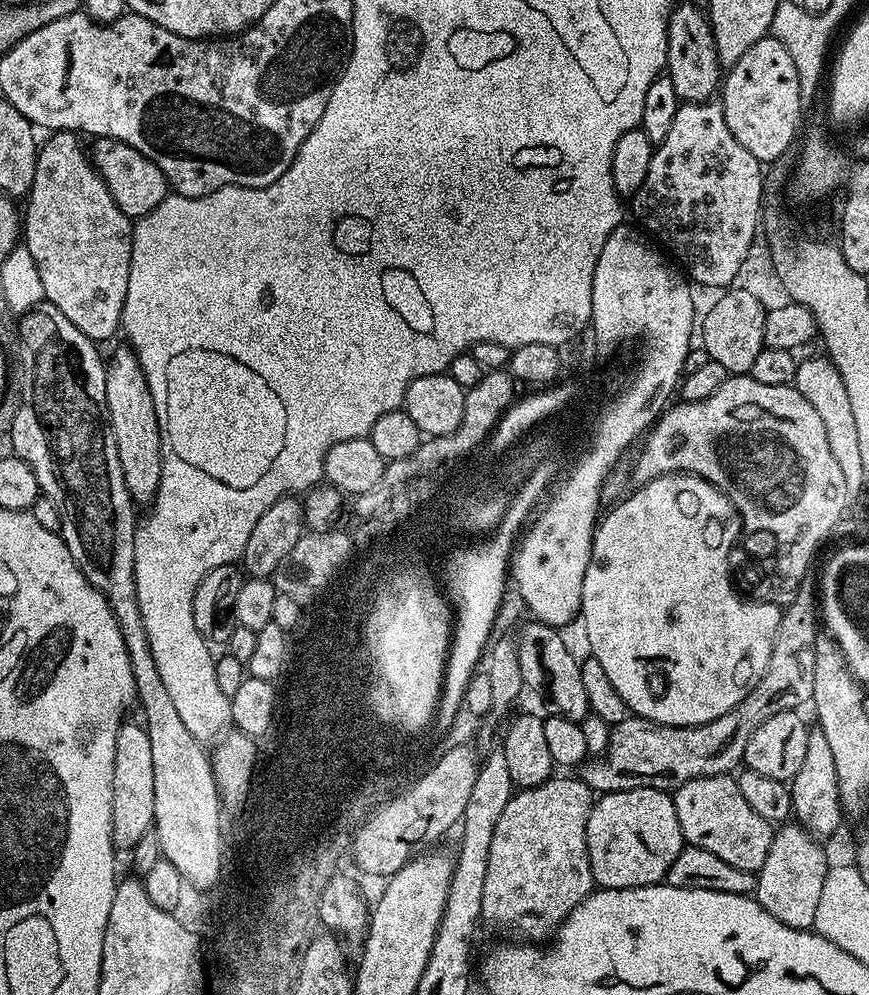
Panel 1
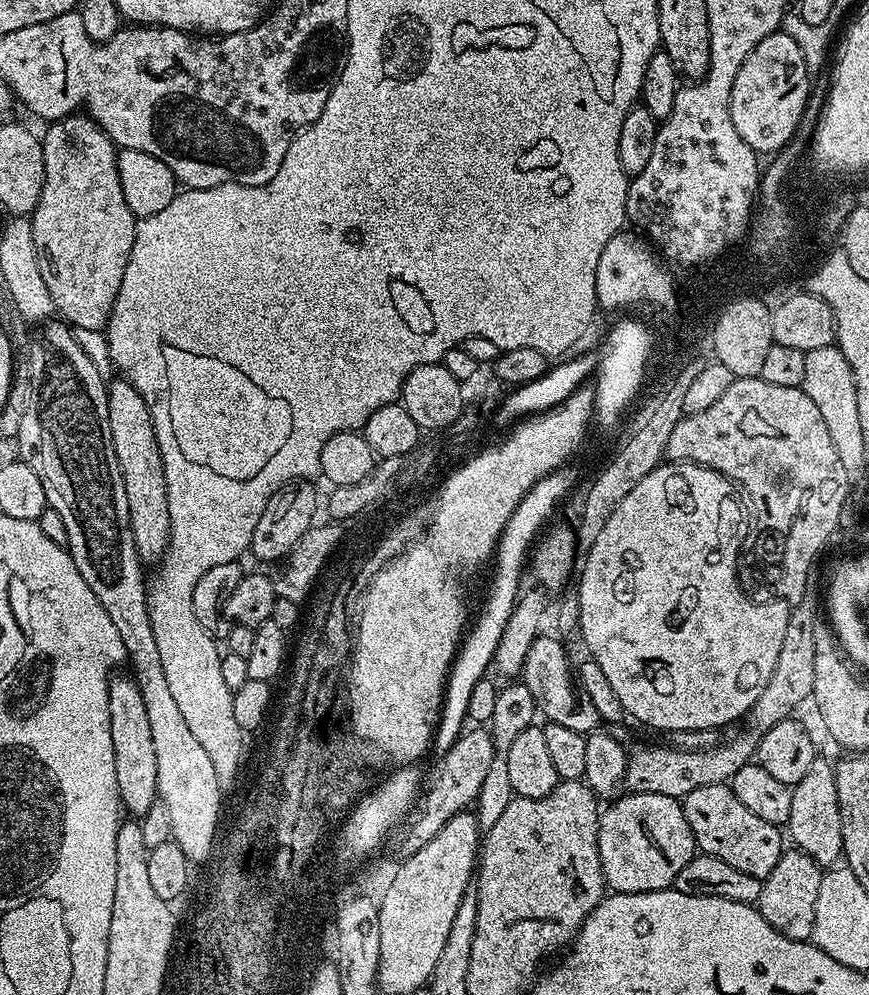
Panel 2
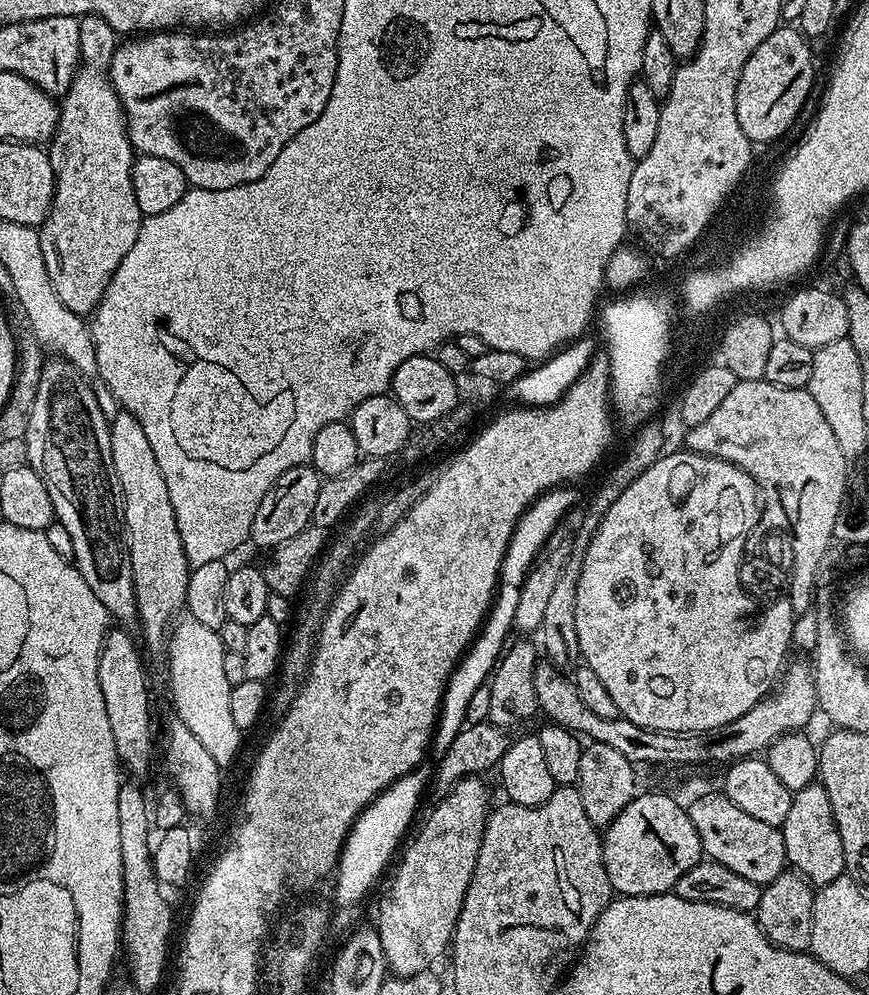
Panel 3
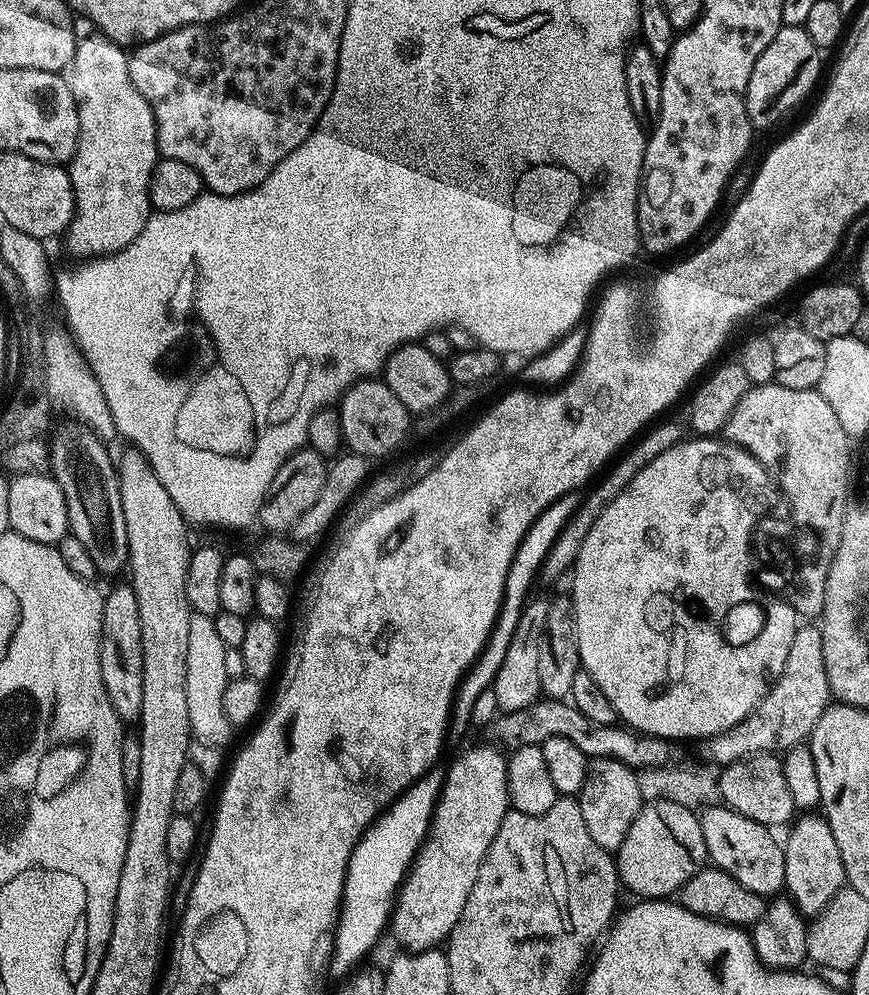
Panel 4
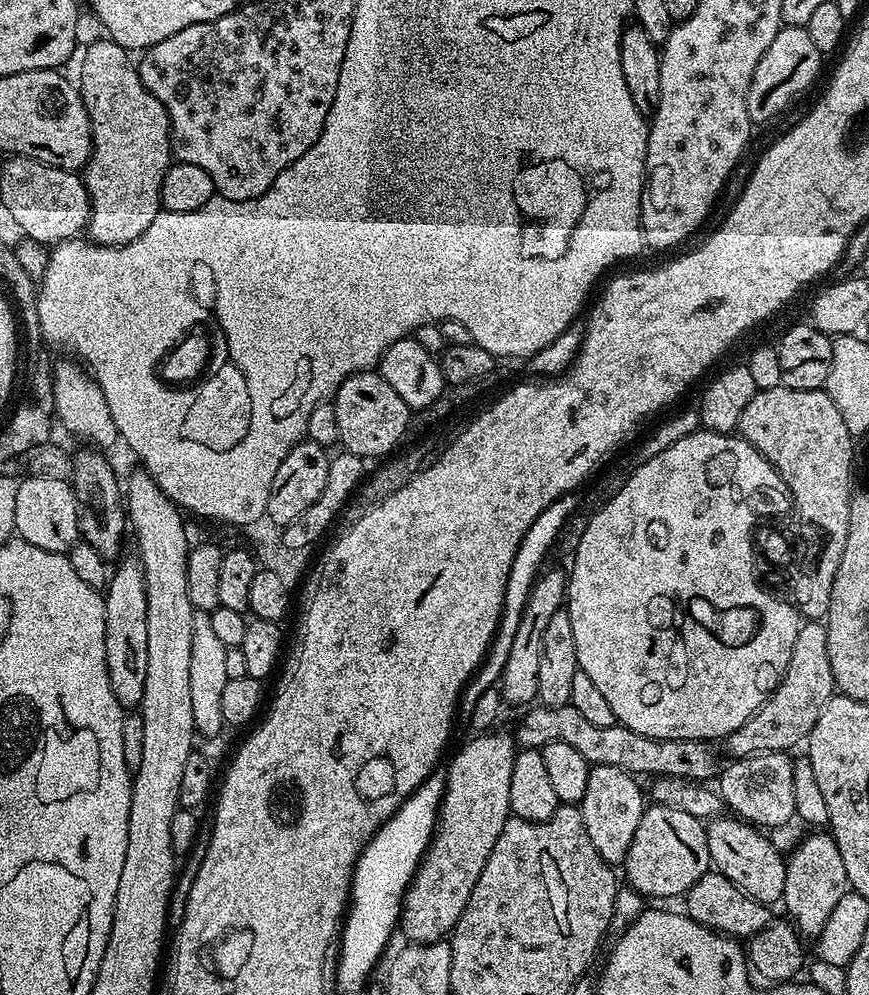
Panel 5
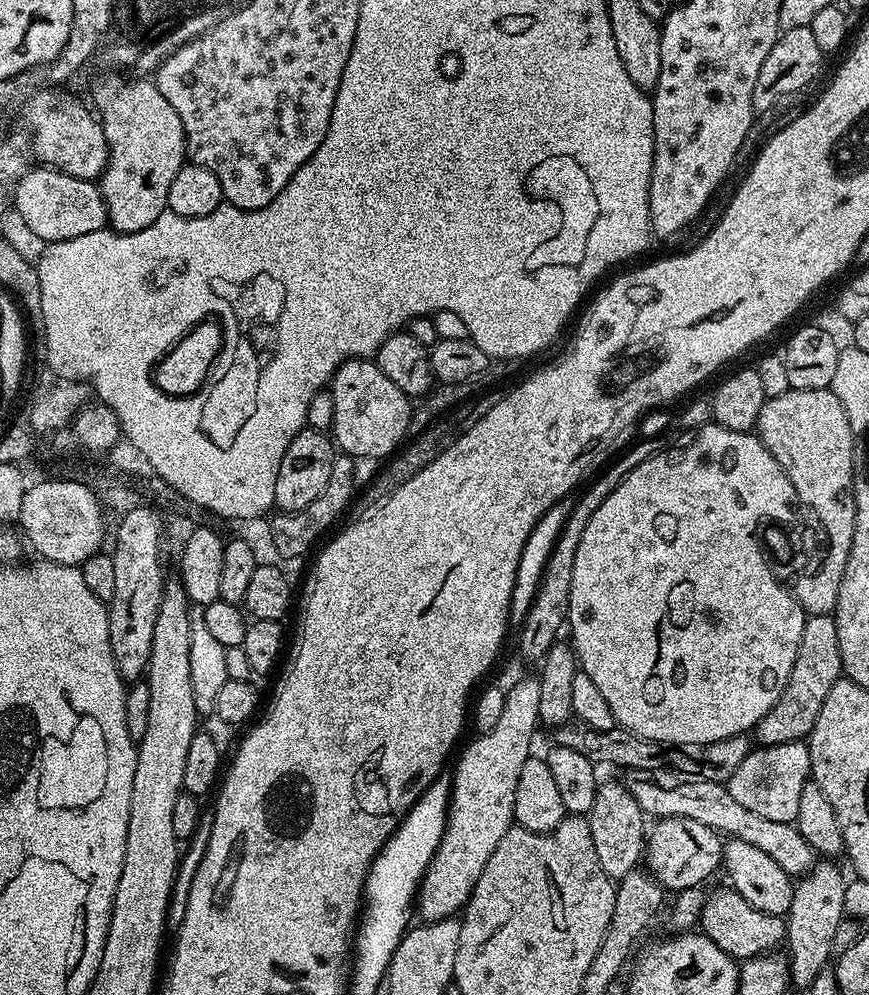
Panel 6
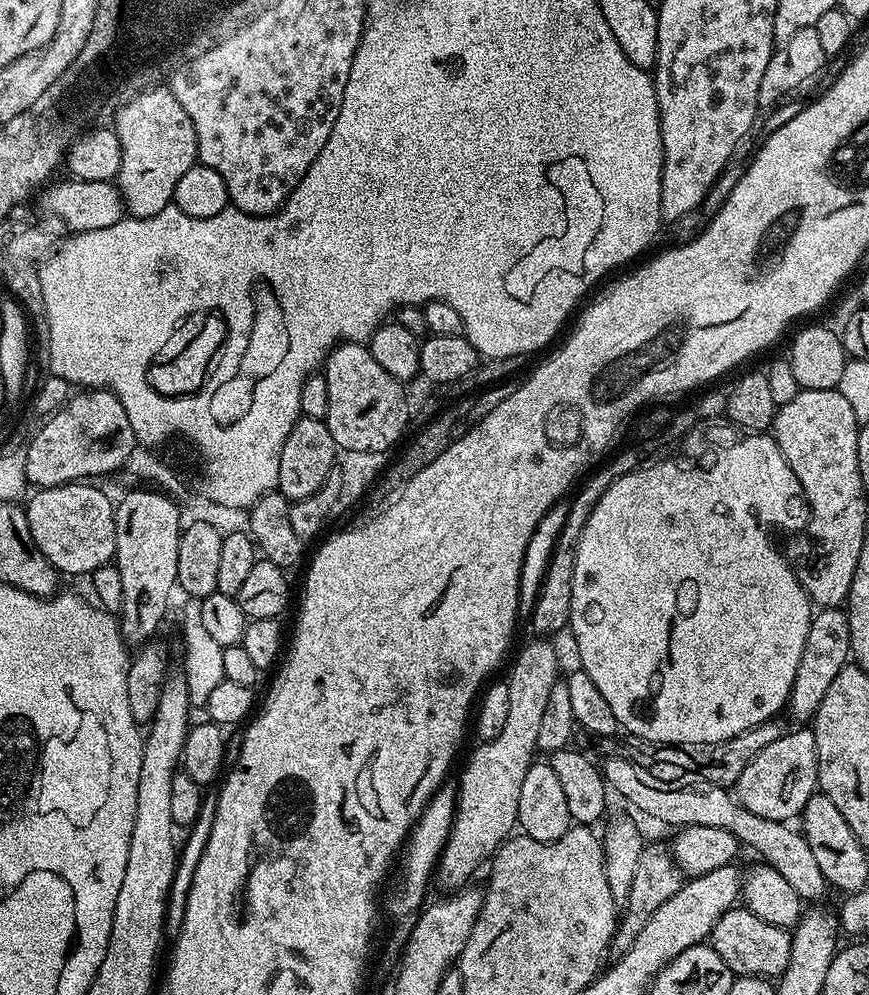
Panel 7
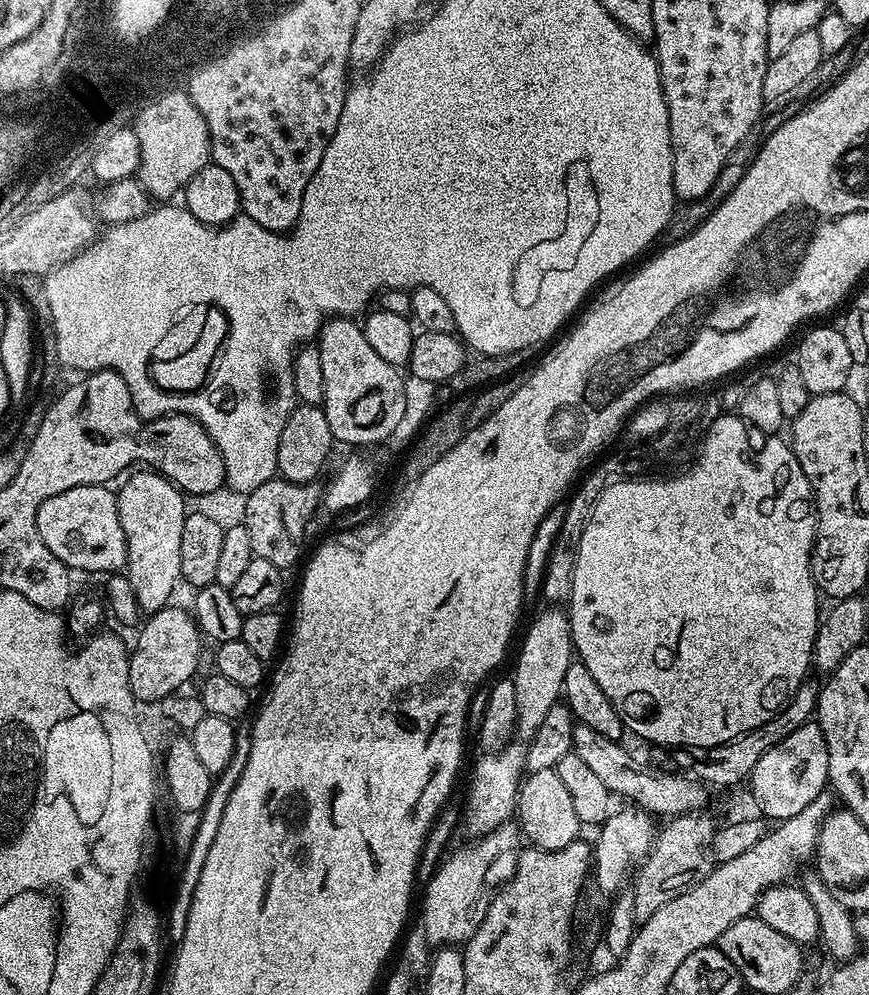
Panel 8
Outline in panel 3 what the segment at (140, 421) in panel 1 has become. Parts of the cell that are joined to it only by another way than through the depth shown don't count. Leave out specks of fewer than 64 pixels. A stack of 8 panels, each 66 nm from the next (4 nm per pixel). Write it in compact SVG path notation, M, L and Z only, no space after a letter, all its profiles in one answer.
M120 410L111 417L110 454L114 458L114 474L118 474L118 486L122 490L124 534L134 578L136 620L144 635L143 647L163 653L178 617L185 611L190 565L178 534L178 522L174 518L174 506L170 503L170 490L166 490L166 478L162 478L154 450L150 450L146 430L142 430L142 422L138 422L134 414Z

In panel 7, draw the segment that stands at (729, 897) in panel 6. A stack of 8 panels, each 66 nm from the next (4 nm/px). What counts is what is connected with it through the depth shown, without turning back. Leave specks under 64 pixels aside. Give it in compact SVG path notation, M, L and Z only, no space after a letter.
M734 906L714 926L710 946L736 976L779 978L790 961L792 933L786 928L770 926L770 922L762 922L749 908Z

